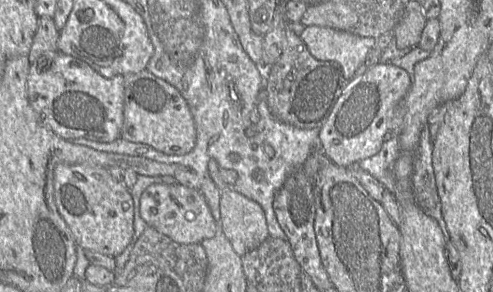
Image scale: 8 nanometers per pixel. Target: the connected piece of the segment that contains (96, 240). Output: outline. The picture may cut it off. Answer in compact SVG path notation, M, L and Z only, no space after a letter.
M58 164L54 169L54 200L77 245L116 258L134 235L134 202L130 189L116 181L108 168L90 164Z

